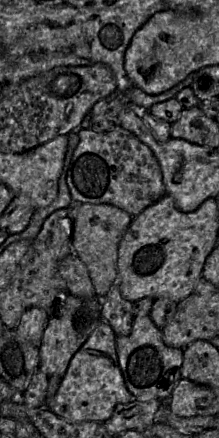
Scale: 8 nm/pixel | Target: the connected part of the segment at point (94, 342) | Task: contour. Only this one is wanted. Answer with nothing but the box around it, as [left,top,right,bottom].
[42,319,135,422]

